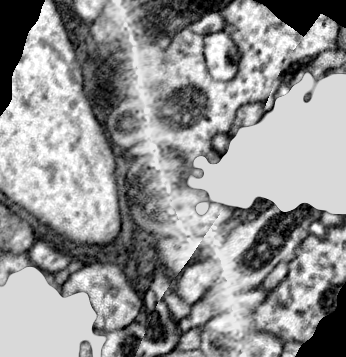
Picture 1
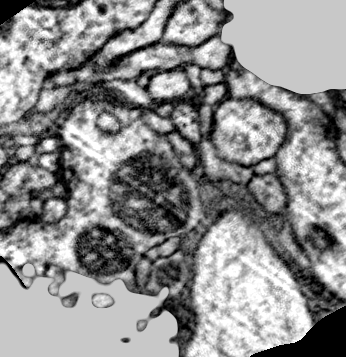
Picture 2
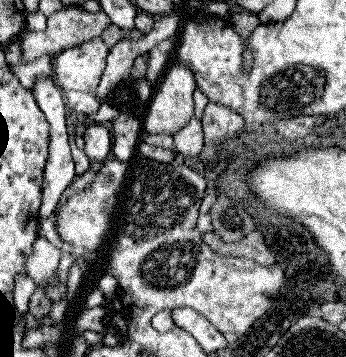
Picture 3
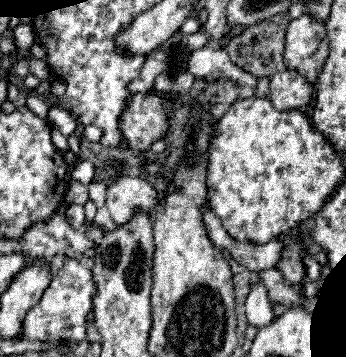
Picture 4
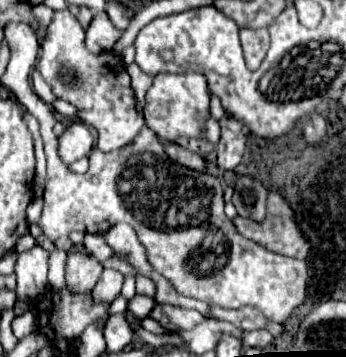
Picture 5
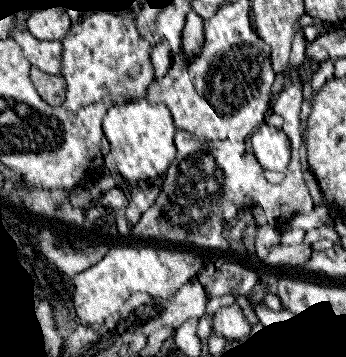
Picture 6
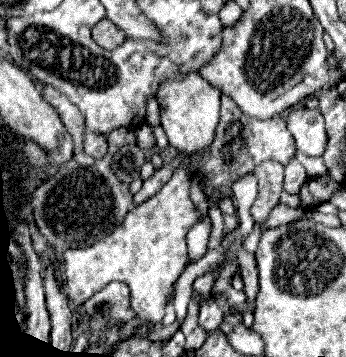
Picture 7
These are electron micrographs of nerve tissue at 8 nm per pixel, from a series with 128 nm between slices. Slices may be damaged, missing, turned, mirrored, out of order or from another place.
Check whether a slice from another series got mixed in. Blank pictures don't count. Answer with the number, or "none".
4

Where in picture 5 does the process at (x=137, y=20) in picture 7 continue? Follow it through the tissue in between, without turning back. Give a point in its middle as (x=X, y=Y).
(x=258, y=13)

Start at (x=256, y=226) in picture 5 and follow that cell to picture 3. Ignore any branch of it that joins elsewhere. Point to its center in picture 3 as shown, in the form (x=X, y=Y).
(x=252, y=248)

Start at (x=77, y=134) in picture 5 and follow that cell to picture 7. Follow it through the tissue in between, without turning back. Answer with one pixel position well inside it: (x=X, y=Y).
(x=306, y=127)

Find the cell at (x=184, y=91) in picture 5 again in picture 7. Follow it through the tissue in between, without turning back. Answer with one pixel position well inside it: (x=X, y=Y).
(x=189, y=108)

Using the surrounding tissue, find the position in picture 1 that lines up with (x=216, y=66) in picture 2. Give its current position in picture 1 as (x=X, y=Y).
(x=173, y=312)

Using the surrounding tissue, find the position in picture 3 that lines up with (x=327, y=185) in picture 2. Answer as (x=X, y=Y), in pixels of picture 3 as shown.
(x=254, y=52)

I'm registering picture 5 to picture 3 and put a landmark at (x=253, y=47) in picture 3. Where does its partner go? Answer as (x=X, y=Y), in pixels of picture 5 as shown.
(x=259, y=37)

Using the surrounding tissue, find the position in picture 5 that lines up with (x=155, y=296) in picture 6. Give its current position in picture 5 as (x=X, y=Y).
(x=238, y=304)

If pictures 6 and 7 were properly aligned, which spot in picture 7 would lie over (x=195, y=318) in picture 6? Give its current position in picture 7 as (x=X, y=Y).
(x=171, y=320)

